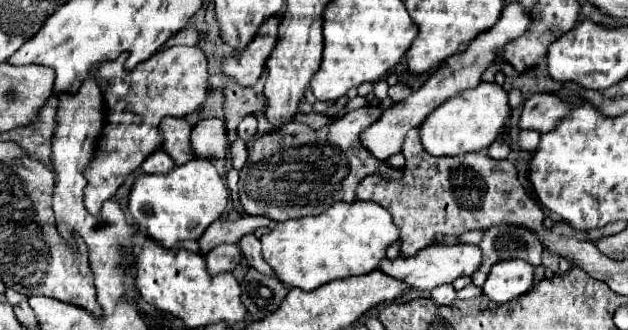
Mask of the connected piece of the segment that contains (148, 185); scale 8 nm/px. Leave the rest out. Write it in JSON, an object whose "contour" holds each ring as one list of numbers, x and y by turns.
{"contour":[[191,159,185,165,175,165,167,175,141,175,137,177,137,181,131,187,129,193,129,211,133,215,133,221,139,229,139,233,147,233,147,237,155,239,157,243,161,243,161,247,171,249,177,241,185,241,185,239,193,239,197,241,203,231,221,217,221,213,227,207,227,187,223,183,223,179,219,177,217,169,207,161,207,159]]}

